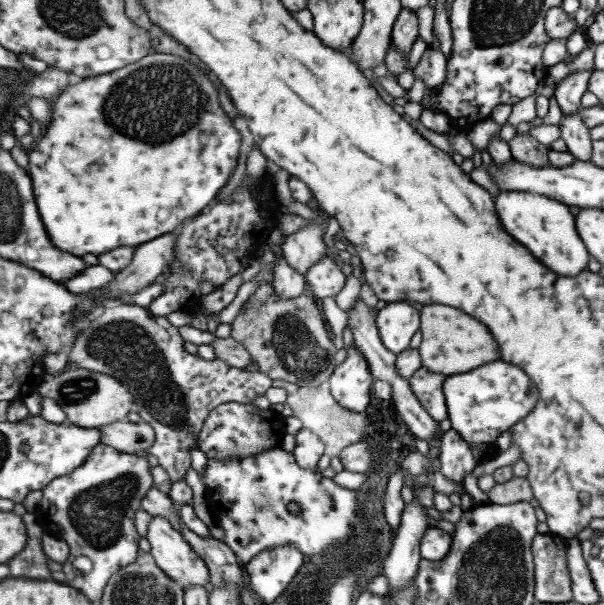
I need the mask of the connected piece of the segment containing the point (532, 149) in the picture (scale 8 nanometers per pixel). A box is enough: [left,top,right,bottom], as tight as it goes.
[508,135,548,169]

